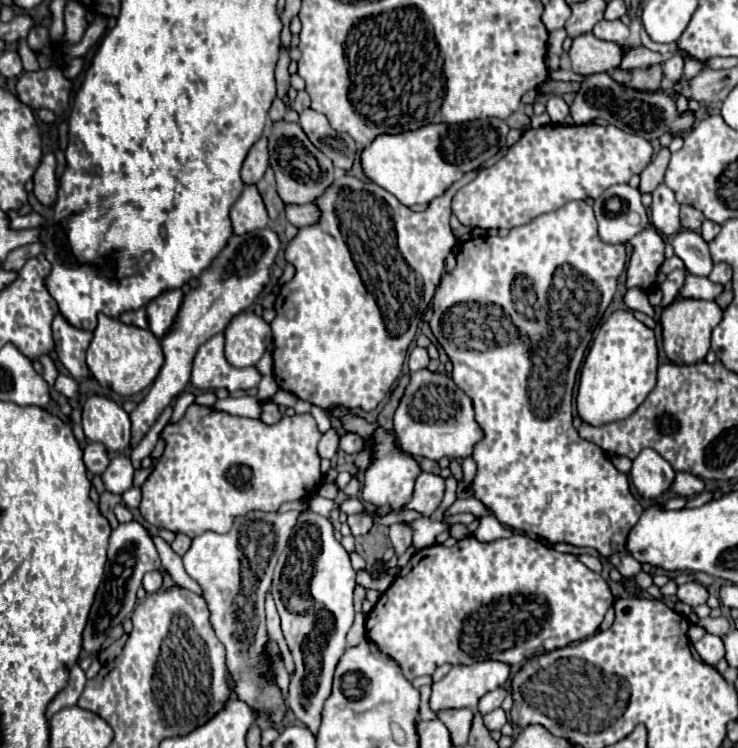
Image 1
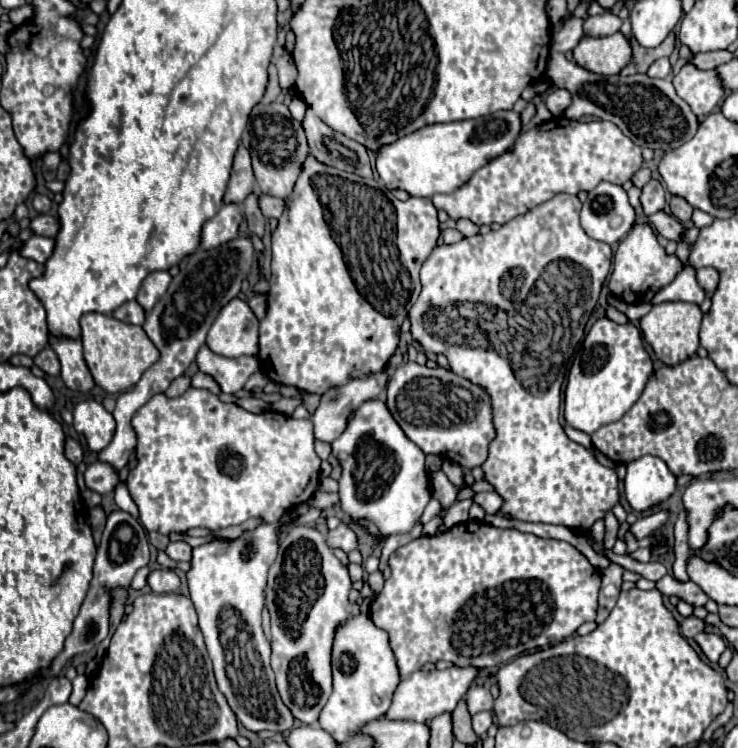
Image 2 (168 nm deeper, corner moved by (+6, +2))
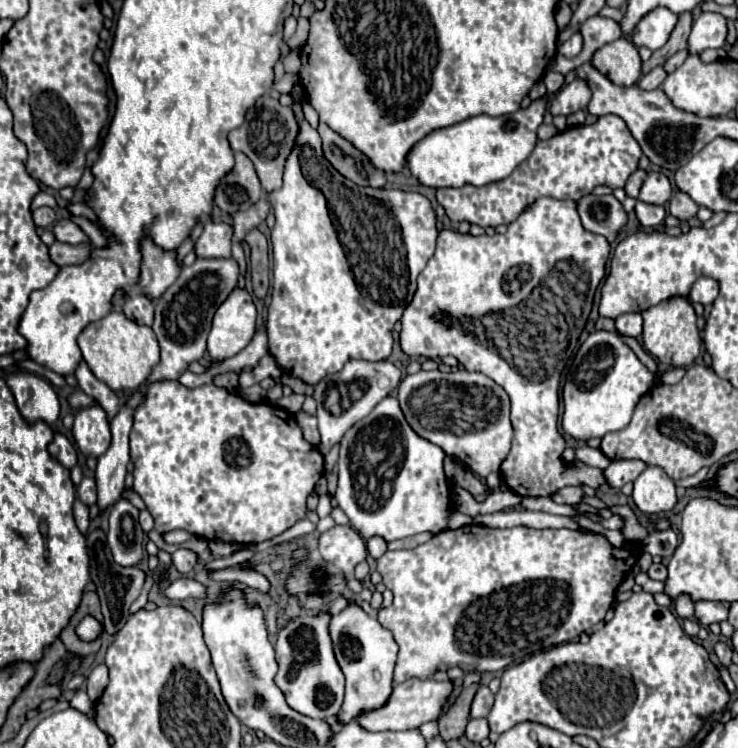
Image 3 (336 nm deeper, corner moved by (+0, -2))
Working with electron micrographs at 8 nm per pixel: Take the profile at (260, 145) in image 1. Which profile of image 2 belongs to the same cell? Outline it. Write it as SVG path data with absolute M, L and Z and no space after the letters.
M239 146L233 162L231 180L225 192L225 202L237 202L241 204L249 192L255 190L255 176L251 168L251 154L245 146Z

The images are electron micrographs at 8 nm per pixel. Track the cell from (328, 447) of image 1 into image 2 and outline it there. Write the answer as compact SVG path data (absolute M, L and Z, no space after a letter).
M381 372L369 380L351 380L341 388L331 388L321 396L321 404L311 416L315 438L331 444L347 428L347 416L367 400L381 394L387 384L387 374Z

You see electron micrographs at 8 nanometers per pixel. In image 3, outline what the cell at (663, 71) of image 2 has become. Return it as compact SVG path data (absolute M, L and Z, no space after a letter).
M659 66L659 68L653 68L649 74L645 74L645 76L641 78L639 88L641 88L641 90L655 90L655 88L659 88L659 86L663 84L665 76L667 76L667 74L663 72L661 66Z

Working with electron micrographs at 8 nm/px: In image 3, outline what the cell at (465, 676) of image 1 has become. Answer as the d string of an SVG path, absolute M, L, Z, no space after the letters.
M407 680L403 684L395 684L389 700L375 710L361 712L357 722L369 732L383 732L383 730L413 730L429 720L437 720L441 716L443 704L451 694L451 682L435 682L435 680Z

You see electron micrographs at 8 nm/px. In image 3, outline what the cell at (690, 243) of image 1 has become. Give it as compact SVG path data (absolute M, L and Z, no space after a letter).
M637 200L637 204L635 204L635 214L637 214L637 220L639 220L645 228L653 228L653 226L663 224L665 208Z

